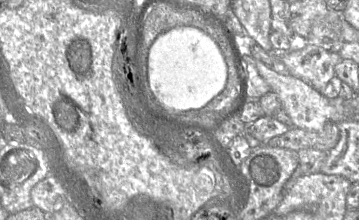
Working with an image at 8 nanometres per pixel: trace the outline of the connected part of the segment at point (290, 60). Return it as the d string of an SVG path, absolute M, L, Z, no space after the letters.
M309 43L300 50L289 50L281 55L288 73L307 82L317 91L334 77L334 67L341 59L337 53Z

